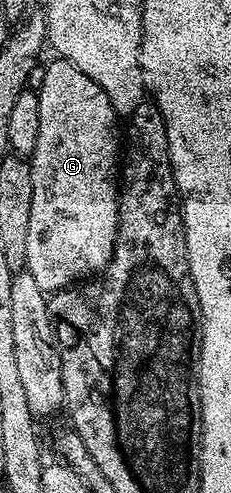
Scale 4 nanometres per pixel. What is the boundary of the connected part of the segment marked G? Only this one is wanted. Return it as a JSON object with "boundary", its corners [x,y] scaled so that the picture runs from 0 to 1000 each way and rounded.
{"boundary":[[[242,122],[195,142],[177,158],[177,174],[156,176],[160,201],[169,203],[169,284],[152,284],[152,300],[134,314],[134,462],[117,471],[117,519],[108,521],[108,548],[152,560],[152,576],[199,592],[277,588],[390,560],[416,560],[450,548],[455,538],[489,525],[489,505],[506,493],[506,448],[515,446],[515,314],[532,304],[532,288],[506,282],[506,247],[515,233],[489,223],[481,203],[394,154],[342,146],[325,130],[277,122]]]}

